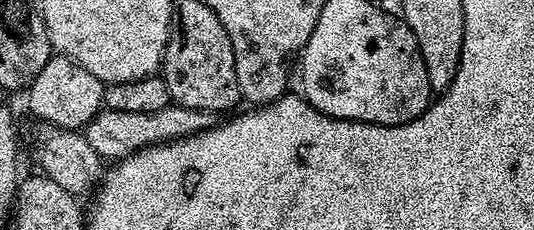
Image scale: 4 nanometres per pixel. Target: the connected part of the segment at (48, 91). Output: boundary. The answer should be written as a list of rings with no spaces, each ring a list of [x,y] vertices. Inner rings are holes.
[[[50,56],[47,67],[35,75],[29,84],[29,109],[45,125],[55,125],[59,129],[84,130],[86,123],[100,113],[105,100],[106,82],[99,80],[91,71],[79,67],[69,57]]]

